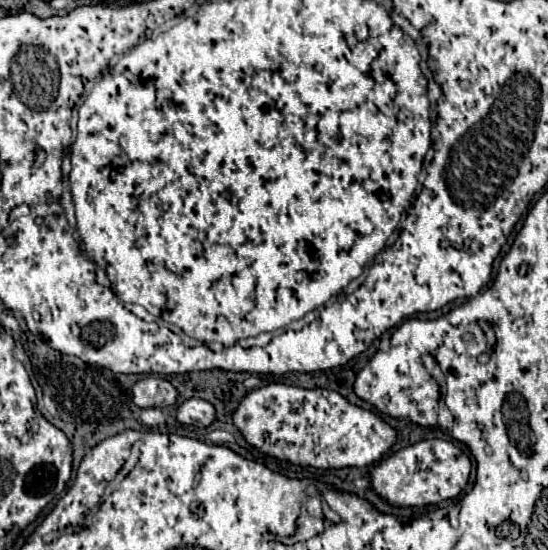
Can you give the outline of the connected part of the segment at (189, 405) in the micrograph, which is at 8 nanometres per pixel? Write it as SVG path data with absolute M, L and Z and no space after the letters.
M191 398L191 400L185 400L177 408L175 418L181 424L193 424L193 426L205 428L205 426L209 426L215 420L215 408L209 402L205 402L205 400Z

